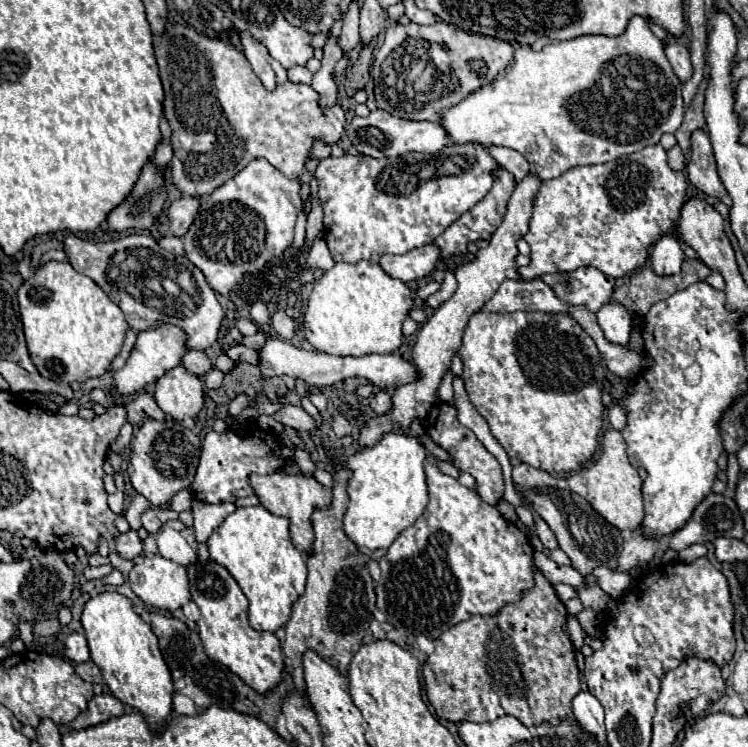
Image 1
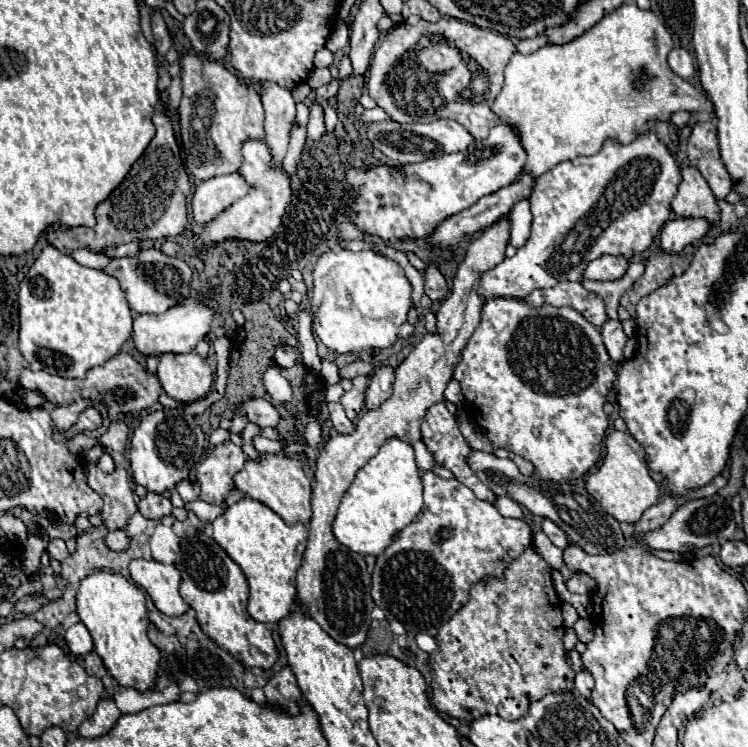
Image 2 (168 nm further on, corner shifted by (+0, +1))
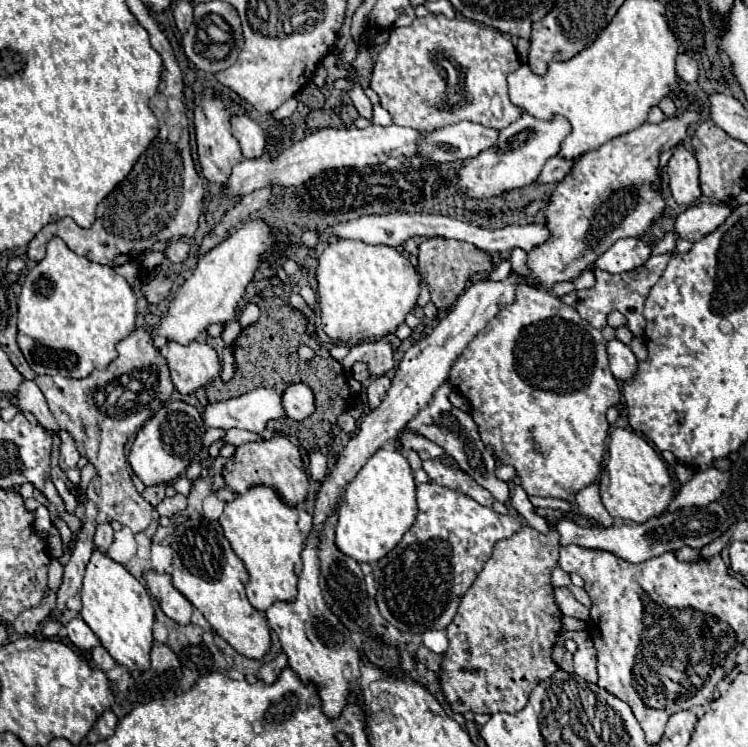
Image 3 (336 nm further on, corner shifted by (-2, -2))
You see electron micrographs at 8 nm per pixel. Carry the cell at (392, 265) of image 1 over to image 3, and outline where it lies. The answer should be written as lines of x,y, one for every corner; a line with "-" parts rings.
552,157
552,159
544,165
544,169
542,169
542,173
538,175
536,183
538,183
538,185
558,183
558,181
562,181
562,179
566,177
566,171
570,171
572,165
574,165
574,161
560,159
560,157

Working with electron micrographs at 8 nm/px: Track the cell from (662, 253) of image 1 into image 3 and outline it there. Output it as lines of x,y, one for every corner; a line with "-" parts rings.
712,203
690,205
684,213
680,213
676,217
674,231
680,239
696,243
698,239
702,239
708,233
712,233
714,229
718,229
728,219
730,211
732,209
724,203
720,203
720,205
712,205

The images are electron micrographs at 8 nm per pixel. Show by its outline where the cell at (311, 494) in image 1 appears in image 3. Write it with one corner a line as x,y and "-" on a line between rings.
280,435
272,437
272,439
266,439
266,441
260,441
260,443
240,445
236,449
234,459
226,467
224,479
226,479
226,485
234,493
246,493
254,485
270,487
278,493
278,497
288,507
296,507
296,505
304,503
306,497
308,497
308,491
310,491
306,467
302,463
302,455
300,455
298,447
292,445
286,437
280,437

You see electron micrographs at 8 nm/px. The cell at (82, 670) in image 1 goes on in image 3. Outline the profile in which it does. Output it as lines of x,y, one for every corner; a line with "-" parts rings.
102,645
92,649
92,661
94,661
94,667
104,673
108,673
112,667
116,667
116,661
110,657
110,653

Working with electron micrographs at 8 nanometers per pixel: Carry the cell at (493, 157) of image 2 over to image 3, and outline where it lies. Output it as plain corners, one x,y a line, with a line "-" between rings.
522,115
518,121
510,123
506,129
500,131
498,141
482,151
480,155
472,157
462,165
458,171
458,189
462,195
472,199
490,199
504,191
520,189
536,181
544,163
558,153
562,139
570,133
570,123
558,117
552,121
542,121
532,115

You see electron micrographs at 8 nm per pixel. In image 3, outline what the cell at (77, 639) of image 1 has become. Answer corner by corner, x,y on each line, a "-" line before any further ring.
80,617
72,619
72,621
66,625
66,629
68,629
68,639
70,639
78,649
90,651
90,649
94,649
94,647
100,643
98,637
94,635
94,631
92,631

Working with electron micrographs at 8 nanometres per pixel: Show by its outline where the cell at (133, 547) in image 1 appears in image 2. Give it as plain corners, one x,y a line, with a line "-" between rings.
114,530
114,532
108,532
106,534
106,546
110,548
110,550
116,550
116,552
120,552
120,550
126,550
128,548
128,536
126,536
126,532
124,530

